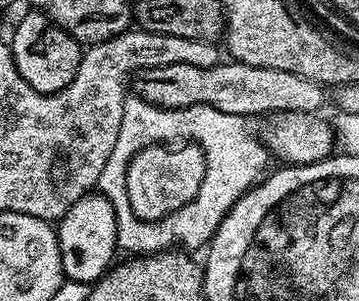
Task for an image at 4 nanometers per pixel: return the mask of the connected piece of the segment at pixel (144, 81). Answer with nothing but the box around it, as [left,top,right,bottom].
[134,59,325,119]

